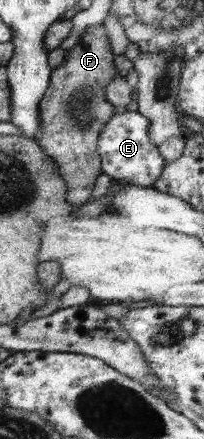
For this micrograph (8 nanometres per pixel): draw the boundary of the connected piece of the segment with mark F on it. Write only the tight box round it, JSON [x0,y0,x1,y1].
[35,25,123,206]

